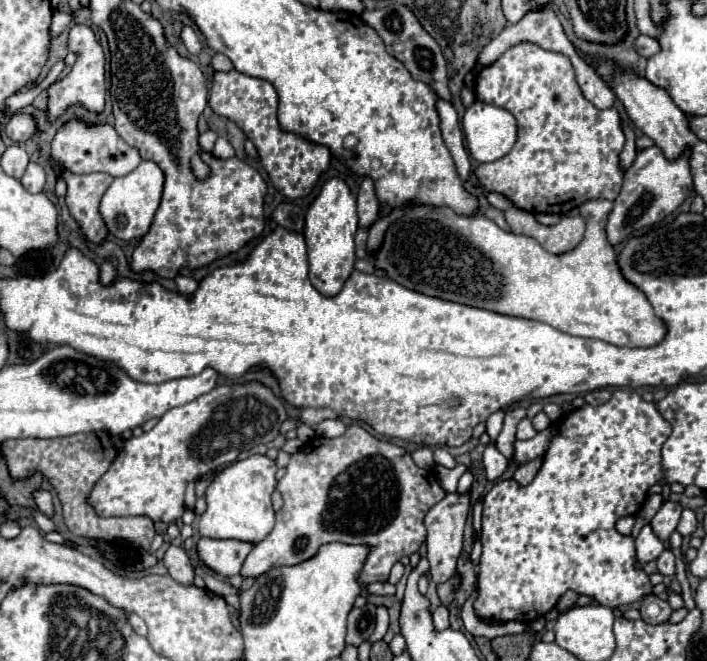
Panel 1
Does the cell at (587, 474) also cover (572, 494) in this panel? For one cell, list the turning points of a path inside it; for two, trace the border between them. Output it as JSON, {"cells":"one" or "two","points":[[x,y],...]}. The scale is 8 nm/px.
{"cells":"one","points":[[581,485]]}

